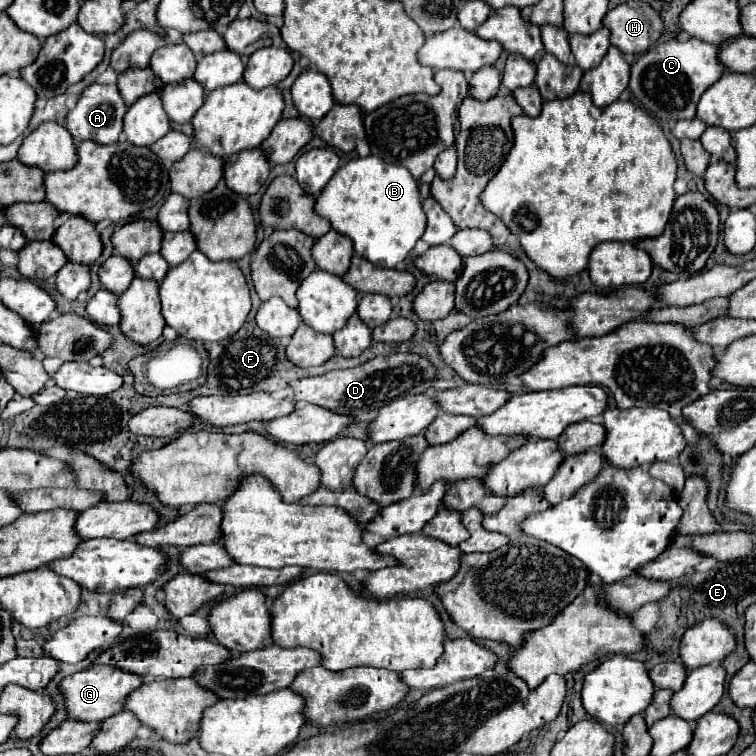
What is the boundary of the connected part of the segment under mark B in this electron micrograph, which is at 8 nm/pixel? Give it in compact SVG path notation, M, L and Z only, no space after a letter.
M374 155L352 159L340 167L320 193L316 213L330 219L334 231L350 235L356 255L368 259L376 267L400 265L426 229L426 215L416 179L406 167L384 163Z

